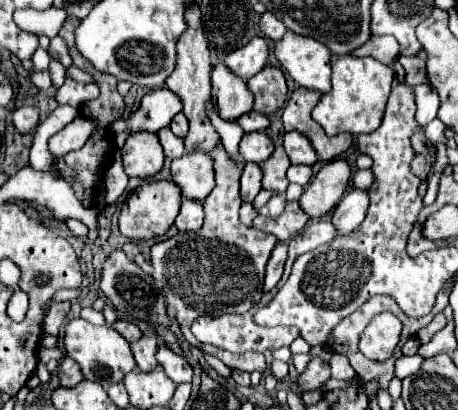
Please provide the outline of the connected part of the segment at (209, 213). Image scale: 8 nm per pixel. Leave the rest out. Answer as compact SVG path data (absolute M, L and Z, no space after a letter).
M217 144L217 150L207 152L213 160L215 168L215 188L205 198L205 222L203 228L197 232L181 232L173 238L161 240L151 248L151 262L153 262L153 278L161 286L167 304L177 310L177 324L185 336L185 340L191 346L197 346L199 350L217 356L233 370L245 370L245 372L265 372L267 362L263 354L231 354L223 352L215 346L199 344L197 338L193 338L189 326L195 322L197 316L203 314L225 314L235 312L243 314L251 306L255 306L263 296L263 276L265 276L265 264L271 256L271 250L277 244L277 238L273 234L261 232L257 228L249 228L241 224L239 220L239 176L243 172L245 160L235 162L229 158L223 144Z

